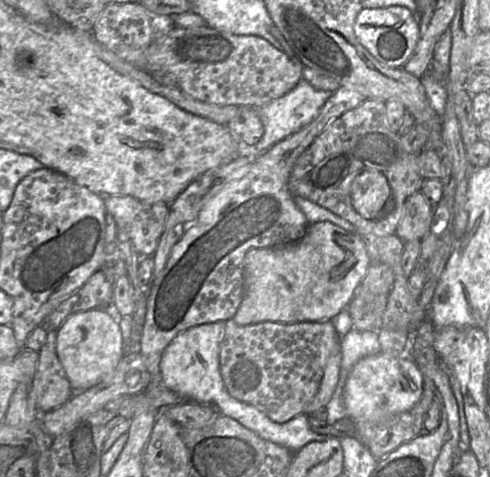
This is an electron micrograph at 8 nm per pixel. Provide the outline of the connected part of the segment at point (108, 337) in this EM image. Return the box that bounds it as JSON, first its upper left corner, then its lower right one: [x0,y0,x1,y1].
[56,309,125,392]

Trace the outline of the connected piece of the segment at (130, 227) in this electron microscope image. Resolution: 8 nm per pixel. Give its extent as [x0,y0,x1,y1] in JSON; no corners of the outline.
[104,196,169,256]

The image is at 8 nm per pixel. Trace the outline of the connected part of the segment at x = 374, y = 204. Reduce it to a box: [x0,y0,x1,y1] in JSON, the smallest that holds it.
[350,168,390,218]

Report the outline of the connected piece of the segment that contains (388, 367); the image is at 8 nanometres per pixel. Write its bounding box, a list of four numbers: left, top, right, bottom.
[343,353,424,423]

